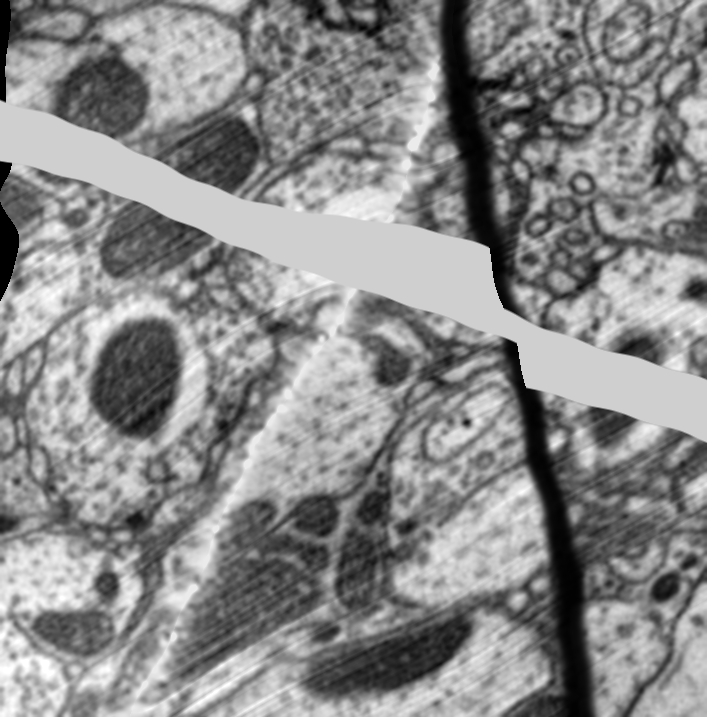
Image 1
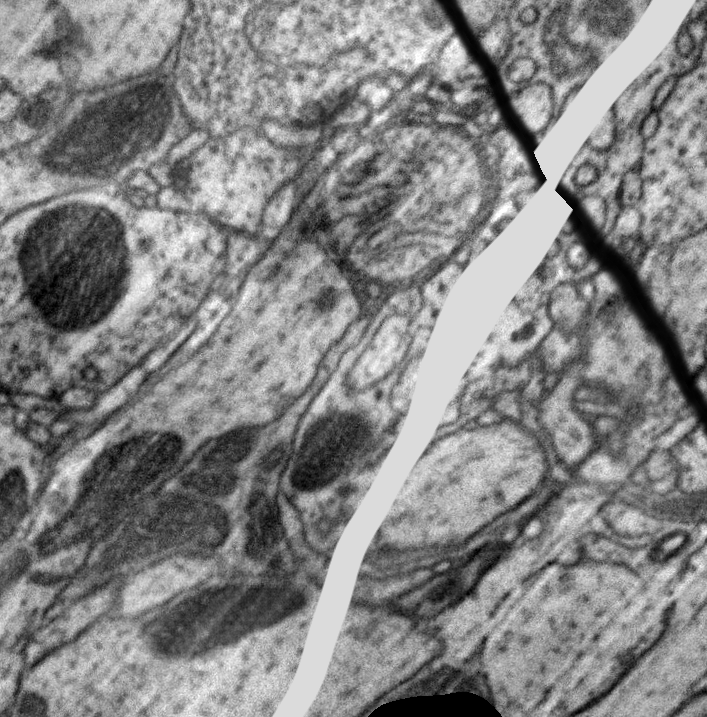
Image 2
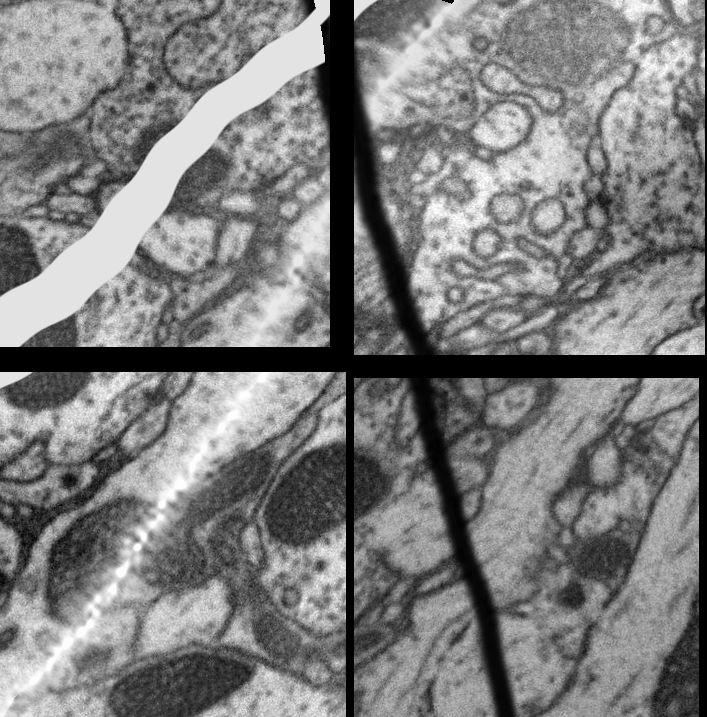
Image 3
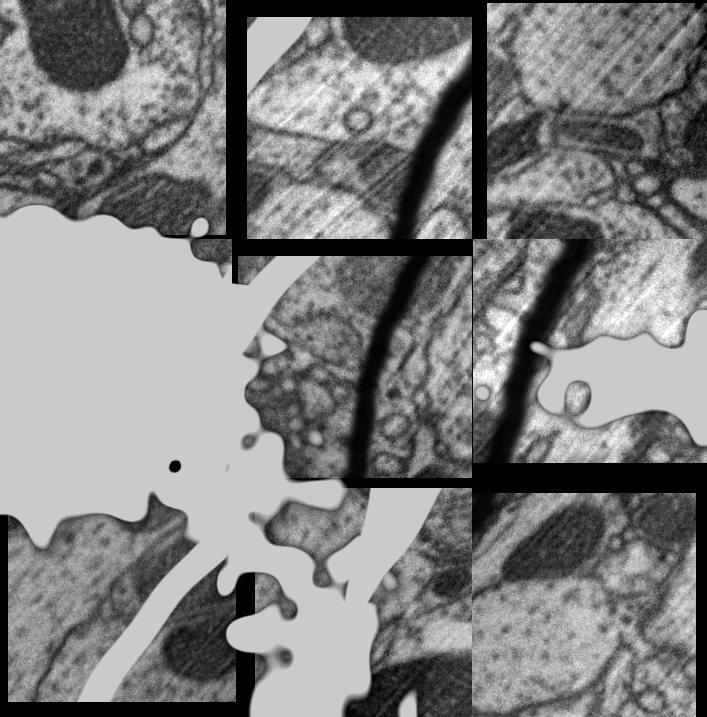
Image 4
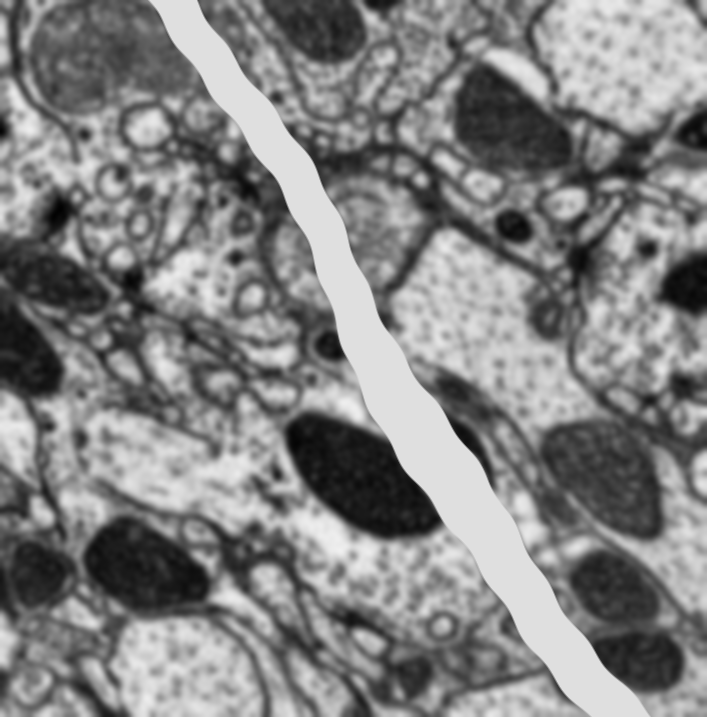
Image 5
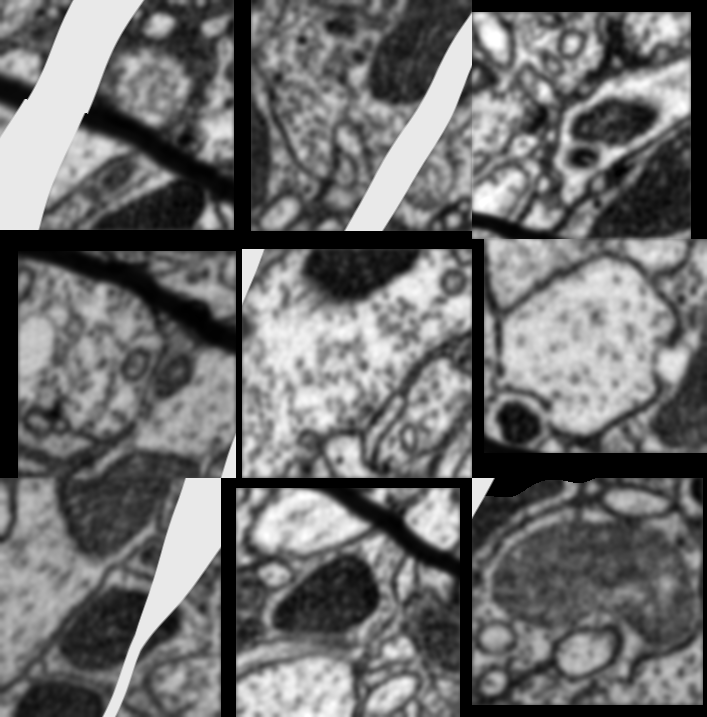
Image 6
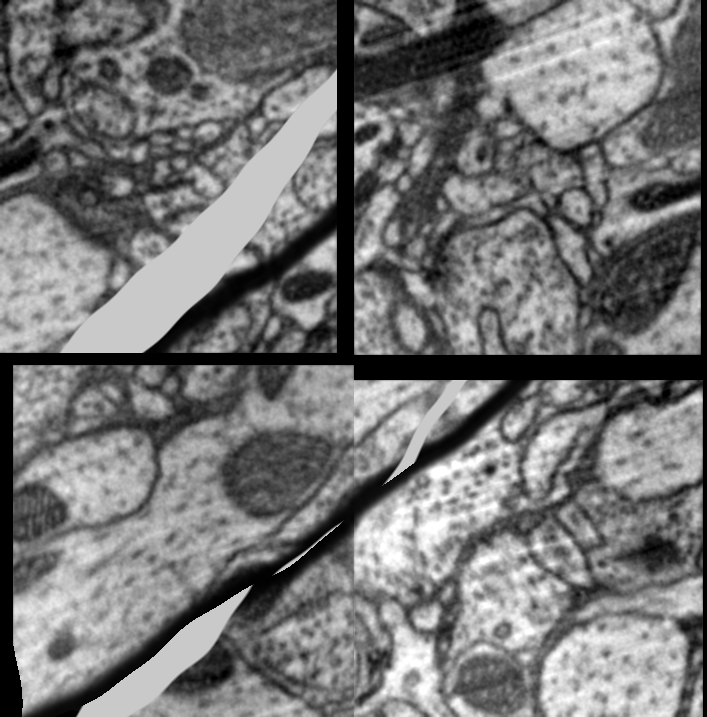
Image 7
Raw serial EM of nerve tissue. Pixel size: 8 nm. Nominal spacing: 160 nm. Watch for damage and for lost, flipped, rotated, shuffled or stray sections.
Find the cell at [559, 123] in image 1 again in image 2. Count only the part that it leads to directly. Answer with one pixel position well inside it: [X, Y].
[526, 111]

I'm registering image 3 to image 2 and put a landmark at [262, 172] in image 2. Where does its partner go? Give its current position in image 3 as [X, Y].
[215, 230]

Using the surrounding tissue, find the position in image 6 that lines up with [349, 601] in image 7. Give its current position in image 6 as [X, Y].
[277, 433]

